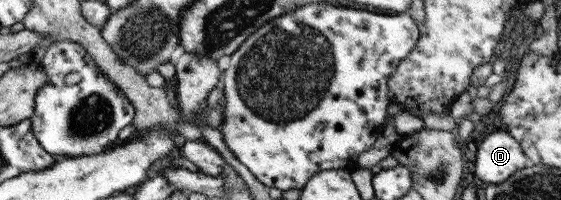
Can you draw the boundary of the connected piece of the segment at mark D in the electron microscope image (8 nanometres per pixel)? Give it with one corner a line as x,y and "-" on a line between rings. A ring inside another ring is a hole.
496,130
477,148
474,172
485,183
500,184
526,166
520,143
506,130

